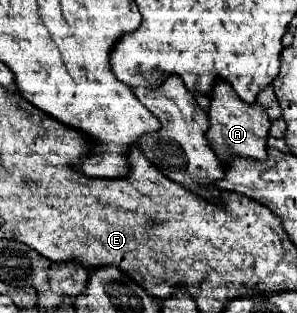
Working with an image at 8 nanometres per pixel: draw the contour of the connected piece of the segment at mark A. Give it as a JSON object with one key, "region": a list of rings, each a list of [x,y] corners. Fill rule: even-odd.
{"region":[[[216,80],[214,88],[210,92],[208,122],[210,122],[210,128],[206,132],[206,138],[222,162],[228,162],[230,156],[266,160],[266,136],[268,136],[268,128],[270,128],[270,118],[268,118],[266,110],[258,102],[254,102],[254,110],[252,110],[246,102],[242,102],[234,94],[232,86],[224,80]]]}

